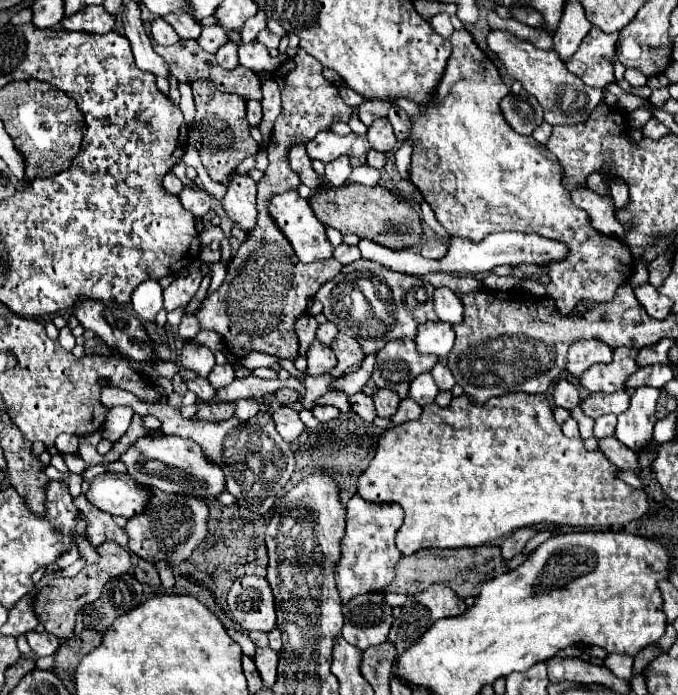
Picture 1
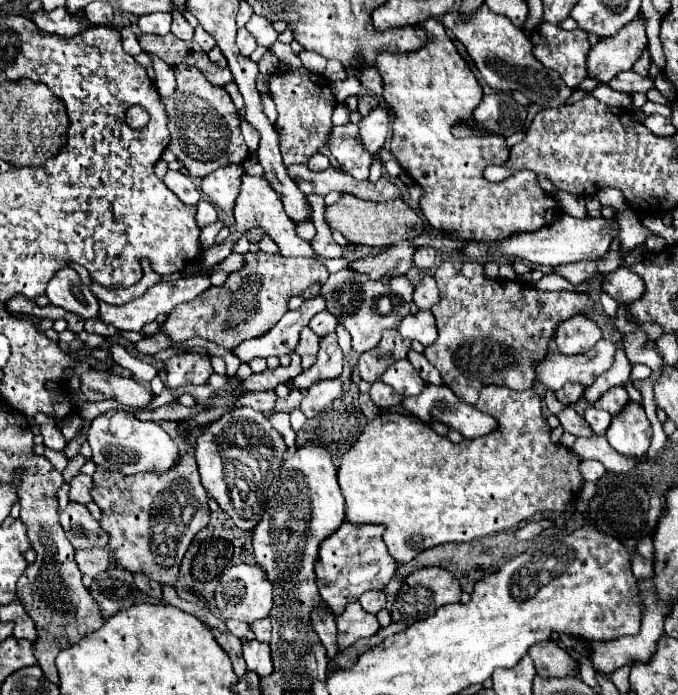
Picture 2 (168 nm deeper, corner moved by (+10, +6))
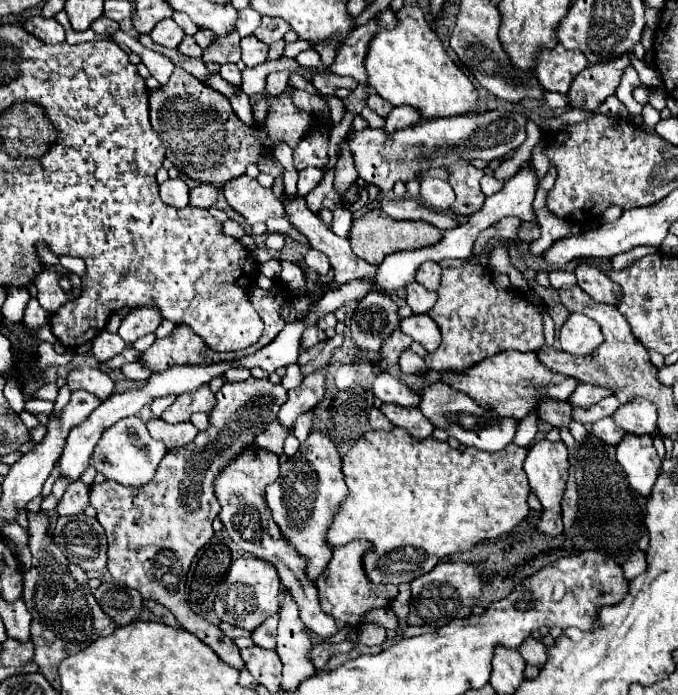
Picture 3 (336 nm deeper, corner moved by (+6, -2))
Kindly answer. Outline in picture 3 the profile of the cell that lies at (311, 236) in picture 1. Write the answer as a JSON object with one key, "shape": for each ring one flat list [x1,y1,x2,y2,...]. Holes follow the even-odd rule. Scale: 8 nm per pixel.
{"shape":[[240,176,224,184,224,196,228,204,246,218,248,224,266,222,274,216,284,216,284,206,274,196,272,188,262,188,254,178]]}

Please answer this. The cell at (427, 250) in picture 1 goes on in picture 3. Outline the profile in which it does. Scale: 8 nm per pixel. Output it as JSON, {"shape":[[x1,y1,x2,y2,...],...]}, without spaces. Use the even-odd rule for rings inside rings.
{"shape":[[424,262,424,266,420,266,420,274,416,274,416,282,428,290,436,290,440,284,440,264]]}

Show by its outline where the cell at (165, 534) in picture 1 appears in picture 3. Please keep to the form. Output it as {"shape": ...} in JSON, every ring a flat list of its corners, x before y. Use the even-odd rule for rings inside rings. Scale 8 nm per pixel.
{"shape":[[268,378,226,382,218,390,216,406,208,414,210,426,198,432,190,444,168,450,152,482,144,486,122,486,114,480,104,480,102,484,92,484,90,490,90,504,96,508,96,518,106,530,108,570,112,578,136,588,142,598,164,604,182,628,194,632,236,670,244,668,240,648,224,636,218,626,190,610,184,594,186,574,196,552,214,536,212,520,220,512,220,504,212,490,216,474,236,450,248,446,256,438,256,432,264,430,266,422,276,418,284,402,286,390,280,384,272,384]]}

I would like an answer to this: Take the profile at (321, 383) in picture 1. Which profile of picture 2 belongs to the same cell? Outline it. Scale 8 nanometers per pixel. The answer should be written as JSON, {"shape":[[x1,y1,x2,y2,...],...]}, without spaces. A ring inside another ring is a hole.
{"shape":[[290,390,290,394,288,394,286,398,278,398,278,400,276,400,276,406,272,408,272,412,264,412,264,416,270,418,270,416,276,414,276,412,286,412,286,414,290,414,290,412,302,402,304,394,306,394,306,390]]}

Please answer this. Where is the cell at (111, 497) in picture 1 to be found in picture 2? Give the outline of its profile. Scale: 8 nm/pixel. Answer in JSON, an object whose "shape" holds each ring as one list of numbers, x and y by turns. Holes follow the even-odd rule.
{"shape":[[78,474,70,480,70,492,68,492,68,498,72,502,78,502,78,504,86,504,92,500,90,496,90,486,86,486,86,474]]}

